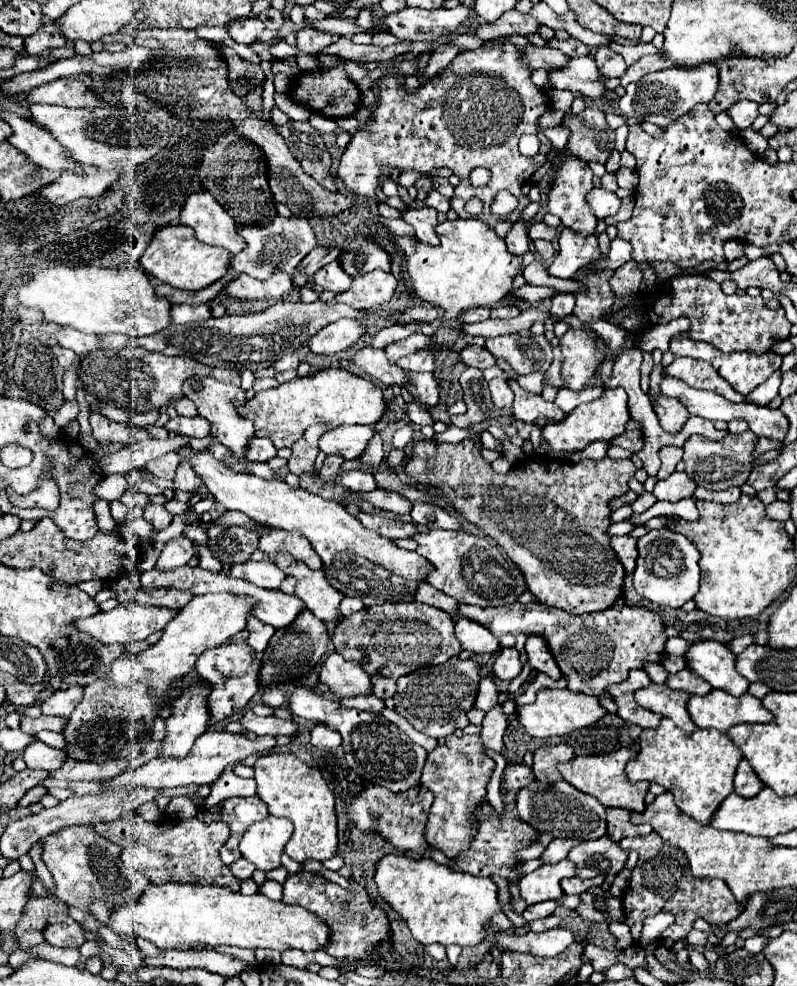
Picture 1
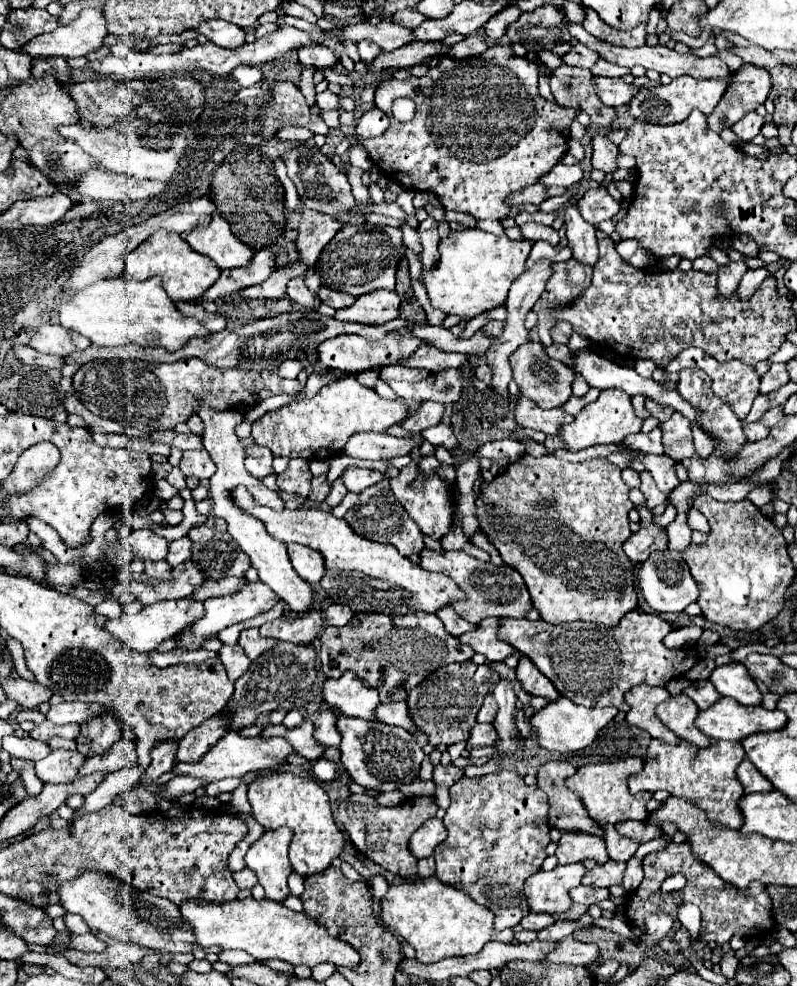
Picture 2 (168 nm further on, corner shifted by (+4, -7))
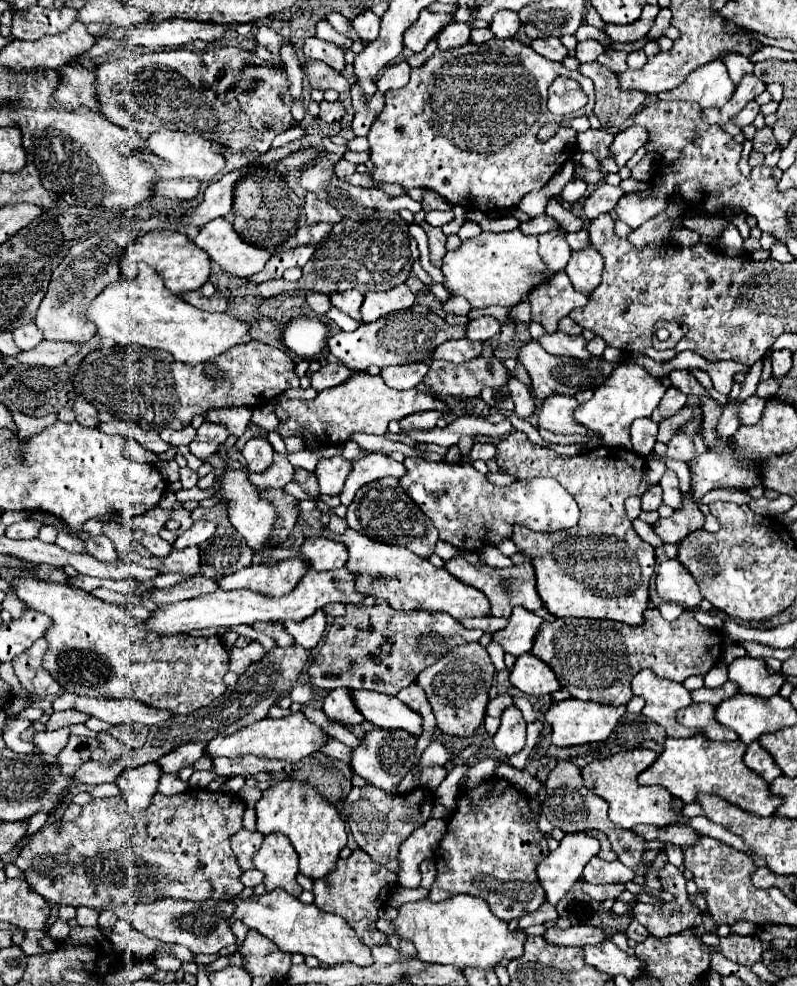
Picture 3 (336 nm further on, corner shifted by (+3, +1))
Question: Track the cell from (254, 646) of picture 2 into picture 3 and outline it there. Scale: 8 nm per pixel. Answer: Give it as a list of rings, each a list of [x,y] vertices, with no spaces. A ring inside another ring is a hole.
[[[258,623],[254,625],[254,629],[258,629],[258,631],[264,631],[266,635],[270,635],[272,639],[276,639],[276,643],[278,643],[278,647],[290,647],[290,645],[294,645],[294,639],[292,639],[292,635],[288,635],[284,629],[280,629],[282,627],[282,623],[278,623],[278,627],[276,629],[272,629],[272,627],[266,627],[266,629],[260,629],[258,627]]]

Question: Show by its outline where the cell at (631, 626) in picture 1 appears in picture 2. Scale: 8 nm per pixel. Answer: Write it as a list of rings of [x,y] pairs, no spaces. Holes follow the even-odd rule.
[[[629,611],[617,627],[601,627],[593,623],[551,625],[543,619],[529,621],[527,617],[499,619],[499,635],[511,647],[527,655],[539,671],[551,679],[563,697],[583,707],[617,707],[629,711],[623,695],[643,683],[663,685],[673,677],[685,675],[699,659],[693,649],[667,649],[663,637],[675,625],[663,621],[659,615]]]

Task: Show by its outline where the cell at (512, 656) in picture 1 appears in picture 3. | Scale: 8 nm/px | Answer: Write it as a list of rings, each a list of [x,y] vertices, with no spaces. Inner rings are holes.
[[[508,707],[502,713],[502,725],[494,735],[494,747],[504,755],[514,755],[526,745],[526,723],[520,709]]]

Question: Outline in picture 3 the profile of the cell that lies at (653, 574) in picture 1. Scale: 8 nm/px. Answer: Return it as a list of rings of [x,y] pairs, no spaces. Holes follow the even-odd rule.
[[[666,559],[658,565],[656,591],[664,601],[676,603],[684,609],[696,609],[704,599],[696,579],[682,567],[678,559]]]

